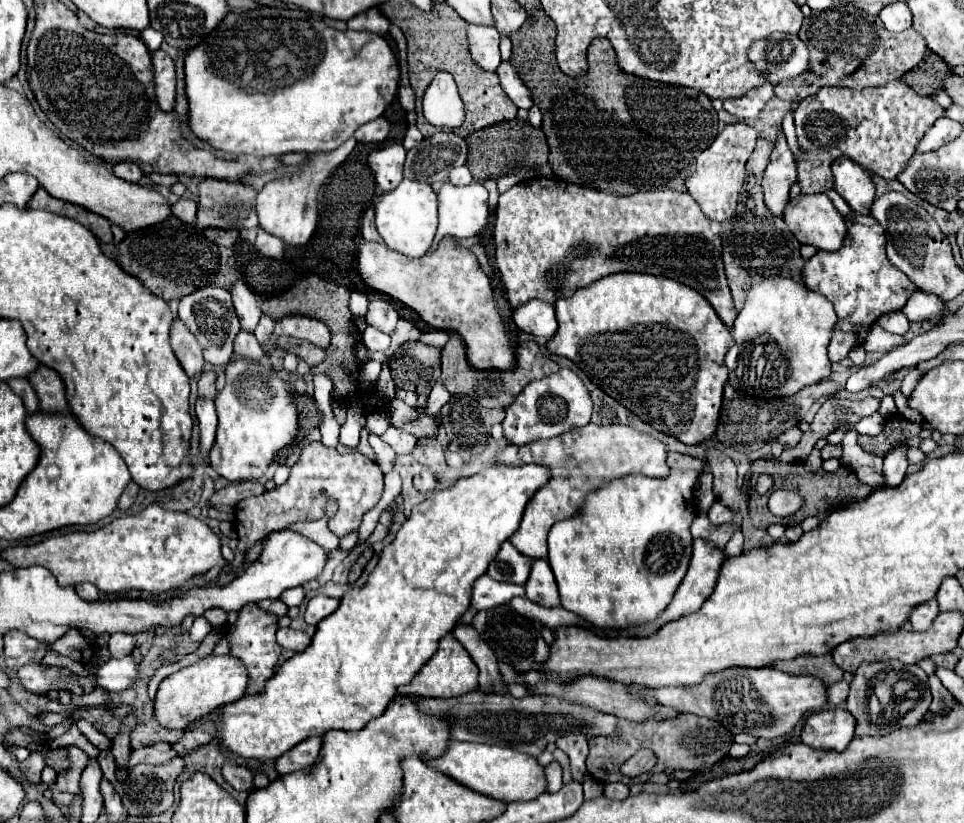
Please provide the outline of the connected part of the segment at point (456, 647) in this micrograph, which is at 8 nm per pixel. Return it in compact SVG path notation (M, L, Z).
M447 634L441 638L437 652L423 664L423 668L413 676L413 680L407 686L397 688L397 692L425 696L425 698L455 698L477 690L477 676L479 676L479 670L471 660L471 656L451 634Z

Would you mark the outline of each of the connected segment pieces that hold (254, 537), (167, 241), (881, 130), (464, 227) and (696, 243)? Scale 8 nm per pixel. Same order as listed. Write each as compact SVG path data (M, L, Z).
M309 442L303 446L299 462L291 468L289 480L283 486L241 500L235 508L235 528L239 534L239 550L249 550L259 538L269 532L285 530L293 522L319 520L325 516L329 500L337 502L337 514L329 518L329 530L335 536L345 536L357 530L365 512L375 508L383 494L383 472L361 452L339 454L335 448L327 448L321 442Z
M175 216L161 224L129 232L121 242L101 244L103 252L115 260L127 274L141 280L141 284L163 300L181 298L201 284L209 284L211 274L219 268L219 246L209 242L203 232L197 232L193 224L183 224Z
M893 80L889 84L877 86L877 88L863 88L863 90L851 90L851 88L821 88L815 96L809 96L799 102L795 114L795 128L797 128L797 140L801 146L797 170L799 170L799 184L801 192L815 194L833 189L833 176L831 176L831 162L847 156L865 170L879 174L881 178L897 178L907 168L909 158L915 154L917 144L927 134L927 130L935 124L937 118L945 116L945 108L941 108L933 98L919 96L911 86L907 86L903 80Z
M445 182L437 192L439 200L439 223L433 244L428 252L433 252L444 236L471 238L479 234L489 216L487 188L481 182L471 182L467 186L455 186Z
M531 180L519 182L499 196L495 210L495 262L513 308L529 300L543 300L555 304L559 298L571 298L579 288L589 286L617 272L641 272L673 278L703 294L709 304L721 314L727 328L733 326L737 310L733 308L731 292L721 262L721 224L705 218L701 208L687 192L677 190L649 190L631 196L613 196L569 184L565 180Z

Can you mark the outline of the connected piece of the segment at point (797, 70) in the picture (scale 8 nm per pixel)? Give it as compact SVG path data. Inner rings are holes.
M771 34L749 48L749 60L773 84L793 80L809 68L809 50L793 34Z

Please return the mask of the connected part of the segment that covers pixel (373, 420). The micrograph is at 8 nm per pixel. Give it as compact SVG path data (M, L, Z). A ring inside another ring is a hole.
M373 412L367 416L367 432L369 434L375 434L375 436L381 436L387 428L389 428L389 416L387 414L379 414L379 412Z

